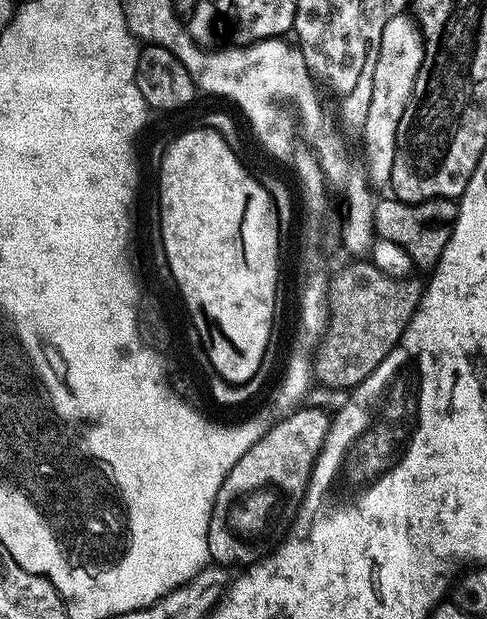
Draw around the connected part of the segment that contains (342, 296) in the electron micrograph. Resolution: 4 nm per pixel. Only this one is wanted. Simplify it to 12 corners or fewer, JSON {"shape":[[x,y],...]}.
{"shape":[[364,258],[329,282],[315,379],[351,390],[394,350],[425,281]]}

